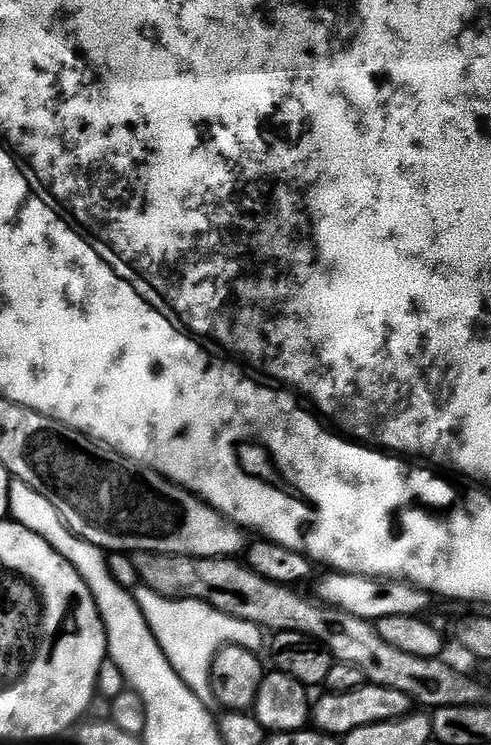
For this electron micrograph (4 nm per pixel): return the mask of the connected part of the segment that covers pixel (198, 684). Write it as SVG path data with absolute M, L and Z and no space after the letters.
M143 586L137 587L134 595L142 614L146 614L146 622L154 638L158 638L158 646L162 646L170 666L174 666L178 678L182 678L182 682L186 682L186 686L194 690L194 694L203 704L213 703L212 663L227 644L242 646L255 653L261 651L263 644L265 647L265 629L259 628L254 622L234 618L210 606L205 600L171 600Z

